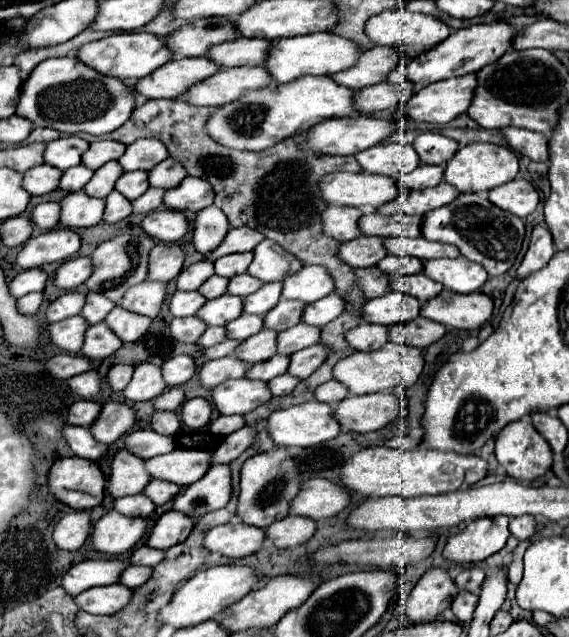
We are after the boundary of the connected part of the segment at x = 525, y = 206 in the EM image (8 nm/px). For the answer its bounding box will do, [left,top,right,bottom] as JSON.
[489,178,539,218]

